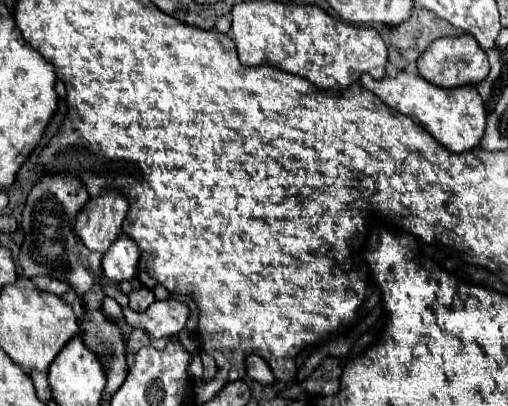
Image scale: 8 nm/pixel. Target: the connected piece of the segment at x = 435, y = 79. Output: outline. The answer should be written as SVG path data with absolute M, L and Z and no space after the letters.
M470 34L438 38L418 58L418 74L424 80L428 80L430 84L440 86L440 88L456 88L456 86L464 86L464 84L478 84L488 76L488 72L490 72L488 56L480 48L480 44L474 40L474 36L470 36Z

